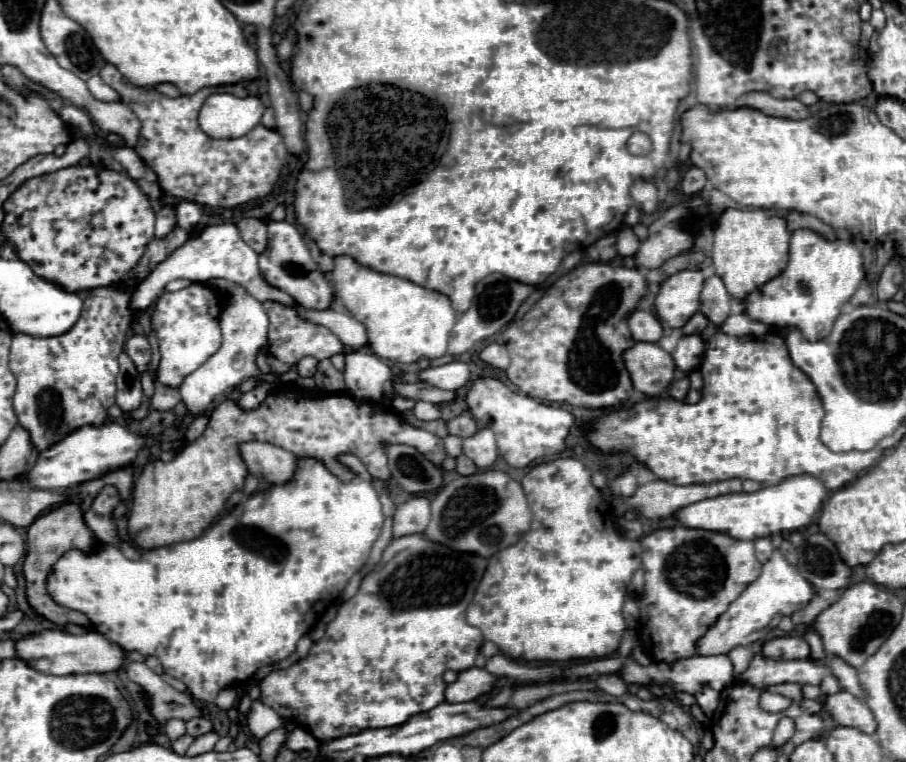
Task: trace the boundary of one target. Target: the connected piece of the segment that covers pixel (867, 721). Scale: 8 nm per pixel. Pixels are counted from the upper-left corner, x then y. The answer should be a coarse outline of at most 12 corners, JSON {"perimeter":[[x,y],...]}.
{"perimeter":[[847,691],[827,695],[823,707],[839,725],[875,731],[869,707]]}

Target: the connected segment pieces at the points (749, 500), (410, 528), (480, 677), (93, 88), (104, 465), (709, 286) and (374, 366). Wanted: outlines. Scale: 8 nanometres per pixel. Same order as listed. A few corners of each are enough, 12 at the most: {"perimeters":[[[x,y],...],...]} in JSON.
{"perimeters":[[[795,475],[717,495],[673,517],[753,541],[807,527],[827,491]],[[415,495],[393,515],[393,537],[423,533],[431,499]],[[487,669],[461,671],[445,691],[447,703],[475,701],[495,685]],[[101,77],[87,81],[91,95],[99,101],[121,101],[121,95]],[[85,425],[41,451],[25,481],[65,489],[127,467],[145,439]],[[713,275],[701,291],[699,311],[721,325],[731,313],[731,295]],[[371,351],[345,353],[347,393],[379,403],[397,373]]]}

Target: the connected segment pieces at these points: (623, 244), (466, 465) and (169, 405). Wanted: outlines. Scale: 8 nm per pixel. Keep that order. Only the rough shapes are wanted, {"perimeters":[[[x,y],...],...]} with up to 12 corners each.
{"perimeters":[[[631,227],[617,231],[617,253],[633,257],[639,239]],[[465,455],[457,457],[455,469],[461,475],[473,475],[475,463]],[[155,381],[151,407],[159,411],[177,405],[177,389]]]}

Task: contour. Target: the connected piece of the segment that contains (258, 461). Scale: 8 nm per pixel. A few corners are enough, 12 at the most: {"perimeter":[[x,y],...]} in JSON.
{"perimeter":[[247,441],[239,455],[251,475],[287,483],[295,455],[271,443]]}

